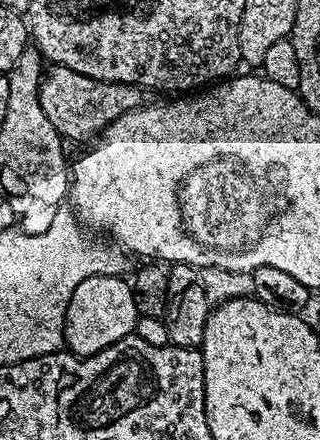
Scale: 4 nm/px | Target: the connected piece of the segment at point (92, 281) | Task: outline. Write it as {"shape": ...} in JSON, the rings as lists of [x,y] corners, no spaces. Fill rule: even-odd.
{"shape":[[[122,276],[84,278],[84,282],[72,290],[72,298],[66,307],[62,338],[73,355],[84,357],[100,354],[100,350],[127,339],[137,329],[138,318],[134,289],[129,279]]]}

